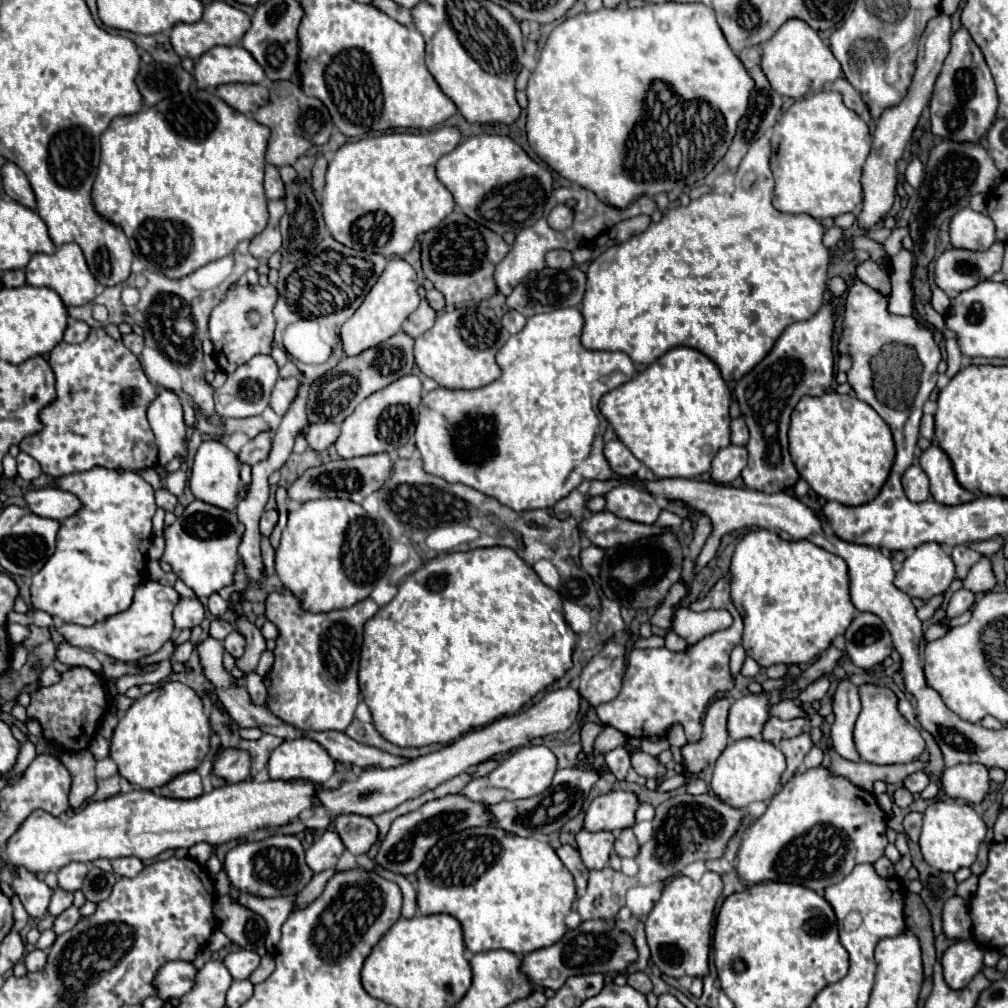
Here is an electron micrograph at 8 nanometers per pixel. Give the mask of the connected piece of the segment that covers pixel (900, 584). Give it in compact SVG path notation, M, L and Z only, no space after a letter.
M924 543L916 547L902 569L896 573L896 587L910 597L928 601L930 597L944 593L954 581L954 561L942 551L938 543Z

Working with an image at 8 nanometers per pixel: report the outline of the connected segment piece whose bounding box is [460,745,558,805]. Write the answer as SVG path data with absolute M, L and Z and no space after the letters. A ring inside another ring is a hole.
M528 745L520 747L514 755L504 759L490 775L472 779L460 795L468 797L470 801L480 801L480 803L500 803L500 801L514 801L514 799L526 799L534 797L540 791L546 791L552 783L552 777L556 773L556 755L546 747L546 745Z

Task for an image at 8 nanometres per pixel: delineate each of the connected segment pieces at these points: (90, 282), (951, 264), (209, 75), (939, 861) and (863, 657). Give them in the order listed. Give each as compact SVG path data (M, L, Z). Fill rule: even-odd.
M66 243L54 255L46 255L46 253L34 255L26 267L26 283L36 285L36 287L54 289L62 297L64 305L68 307L90 303L96 297L96 285L98 285L96 277L90 273L86 265L86 259L78 243Z
M996 241L988 251L968 251L968 249L948 249L936 259L934 281L946 291L950 299L974 287L980 281L990 279L1002 267L1004 241Z
M216 45L196 61L194 79L200 89L224 83L262 83L264 69L244 47Z
M936 801L924 811L924 827L920 835L920 847L924 861L944 873L956 873L962 867L970 867L976 861L978 845L986 837L986 825L982 817L966 803L960 801Z
M858 613L844 633L846 653L856 667L868 671L892 653L892 639L882 619L872 613Z

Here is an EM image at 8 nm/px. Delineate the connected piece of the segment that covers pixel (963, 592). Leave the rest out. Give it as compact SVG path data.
M962 587L962 589L958 589L958 591L950 597L948 607L946 607L946 615L948 615L948 617L958 617L958 615L962 615L964 611L968 611L968 609L972 607L972 603L974 603L974 593Z

